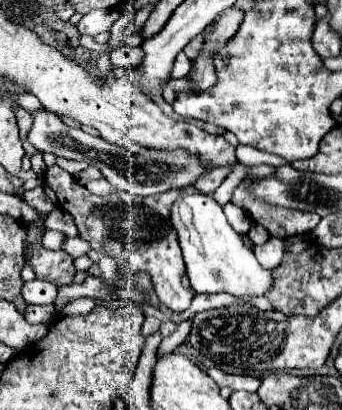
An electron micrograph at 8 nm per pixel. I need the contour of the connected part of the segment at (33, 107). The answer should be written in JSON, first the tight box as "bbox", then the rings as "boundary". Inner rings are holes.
{"bbox":[16,93,43,114],"boundary":[[[18,93],[16,96],[19,105],[30,114],[41,111],[43,109],[43,106],[42,104],[40,104],[40,101],[30,93]]]}

